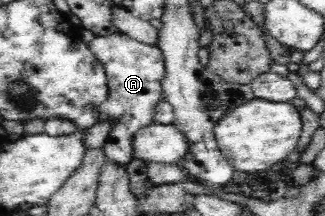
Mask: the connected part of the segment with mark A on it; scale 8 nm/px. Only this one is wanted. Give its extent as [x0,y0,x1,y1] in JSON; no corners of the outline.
[88,32,165,163]

